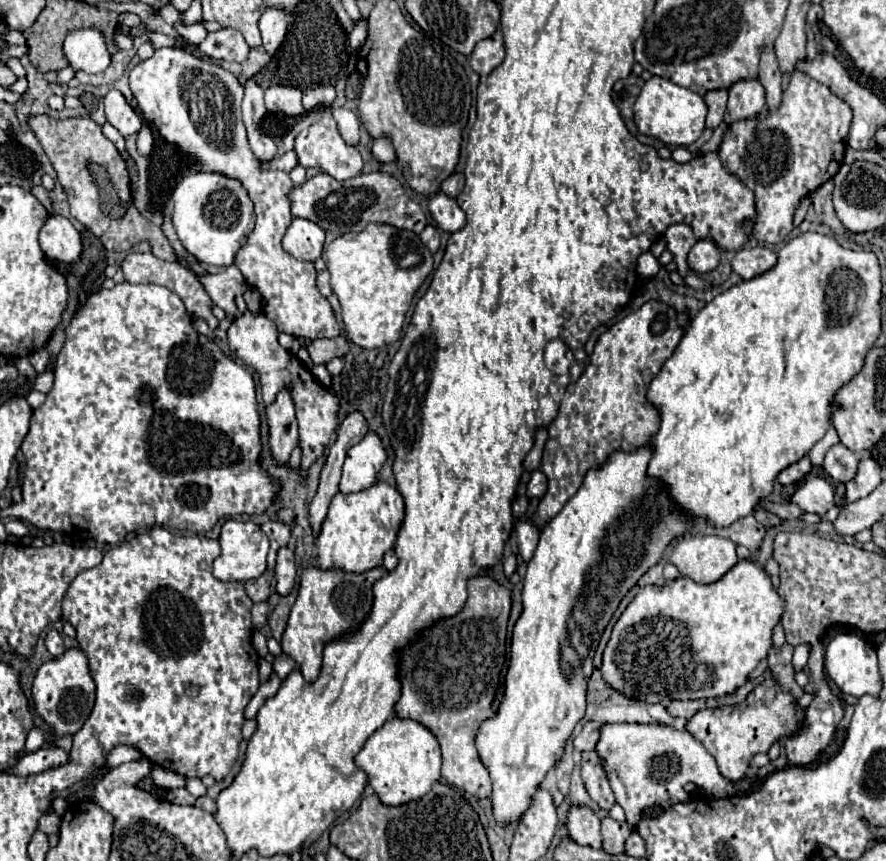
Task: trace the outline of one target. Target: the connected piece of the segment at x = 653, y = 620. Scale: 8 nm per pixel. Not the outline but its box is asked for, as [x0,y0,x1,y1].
[600,559,784,703]

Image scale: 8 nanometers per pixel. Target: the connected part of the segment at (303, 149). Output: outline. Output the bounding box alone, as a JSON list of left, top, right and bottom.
[294,109,364,181]

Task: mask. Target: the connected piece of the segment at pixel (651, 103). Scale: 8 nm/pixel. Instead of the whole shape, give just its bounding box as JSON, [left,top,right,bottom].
[634,77,708,147]

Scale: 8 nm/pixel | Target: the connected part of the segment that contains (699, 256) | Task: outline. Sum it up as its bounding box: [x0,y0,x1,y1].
[688,239,720,273]

